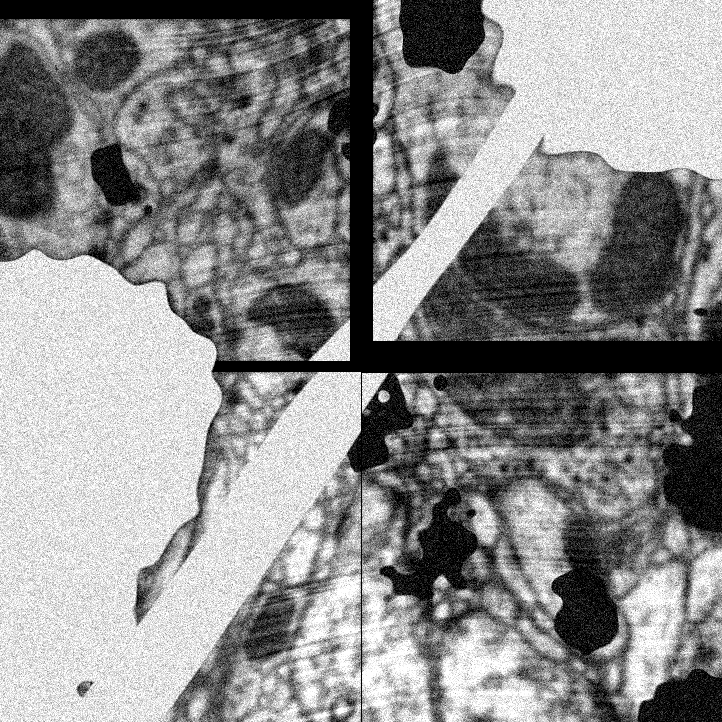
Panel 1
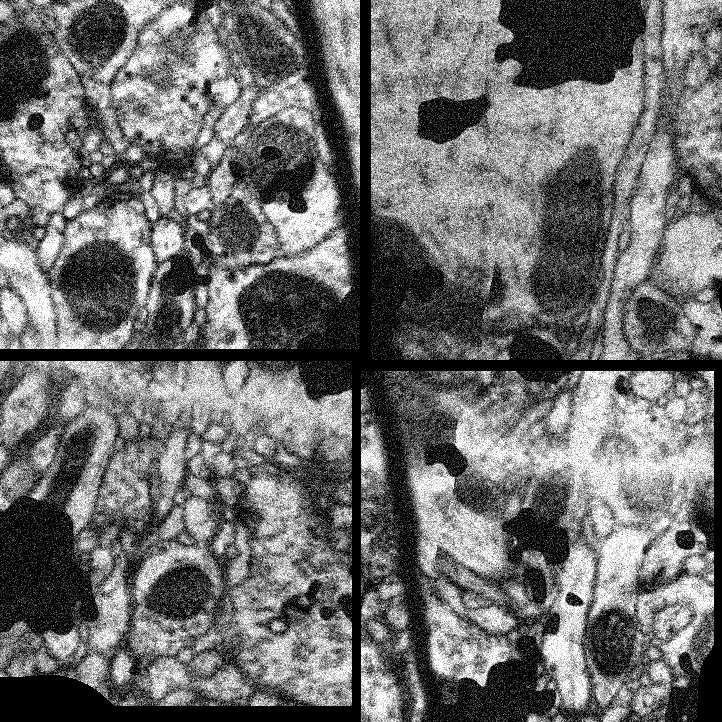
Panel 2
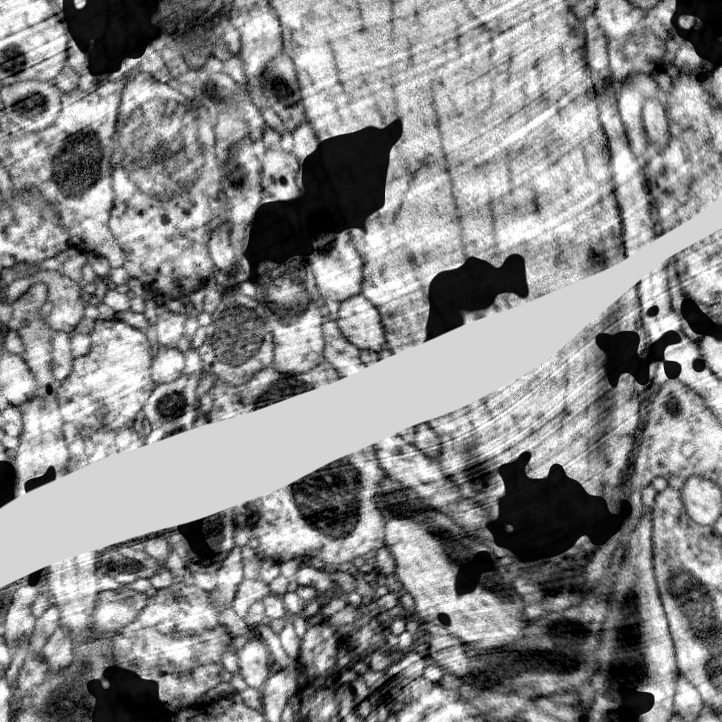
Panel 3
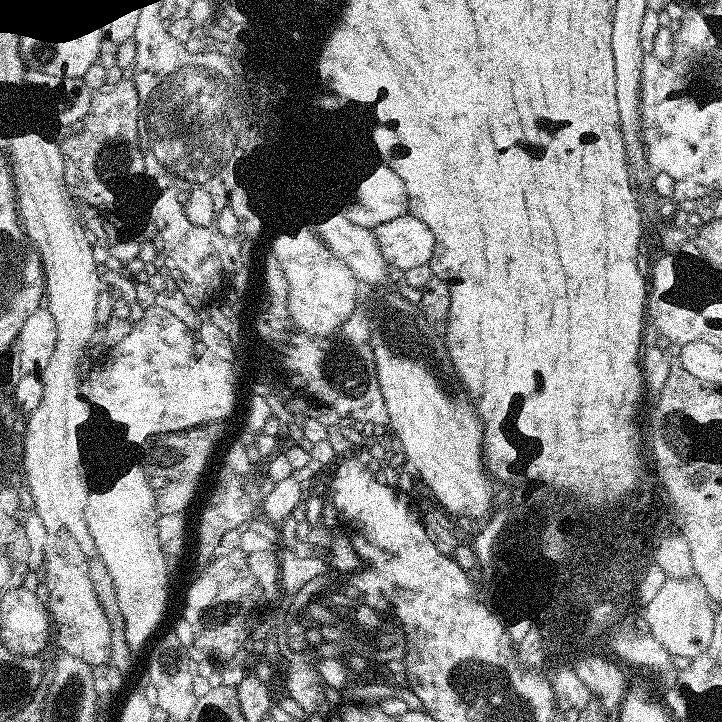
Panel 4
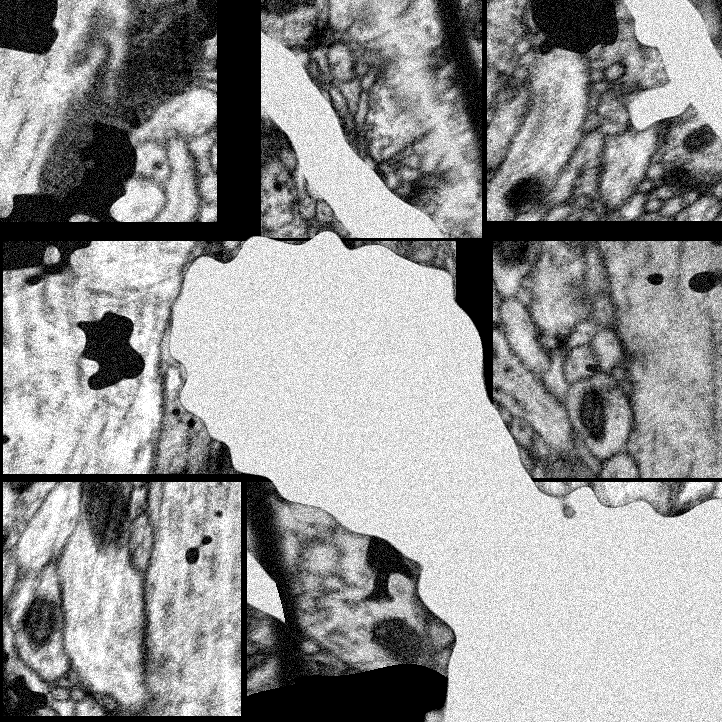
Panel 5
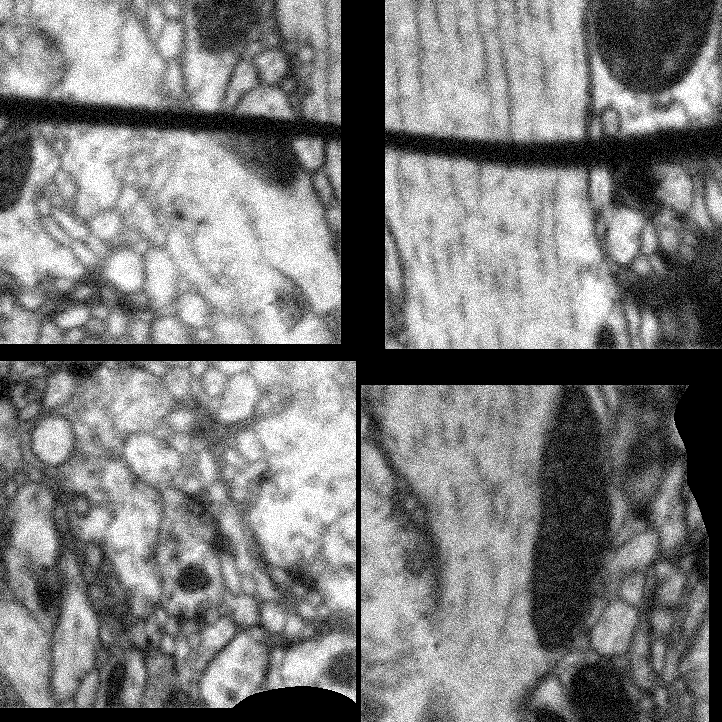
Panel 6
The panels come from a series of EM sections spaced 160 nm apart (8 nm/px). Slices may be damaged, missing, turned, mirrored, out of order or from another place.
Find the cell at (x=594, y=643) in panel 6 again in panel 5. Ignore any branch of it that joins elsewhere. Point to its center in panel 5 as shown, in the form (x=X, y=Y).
(x=136, y=199)

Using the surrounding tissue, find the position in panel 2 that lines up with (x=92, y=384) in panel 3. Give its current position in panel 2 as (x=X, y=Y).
(x=93, y=260)

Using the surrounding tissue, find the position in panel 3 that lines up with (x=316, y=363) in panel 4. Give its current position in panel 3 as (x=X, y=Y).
(x=305, y=495)

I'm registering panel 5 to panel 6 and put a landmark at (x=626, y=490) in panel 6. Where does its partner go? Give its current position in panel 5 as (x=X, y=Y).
(x=153, y=78)

